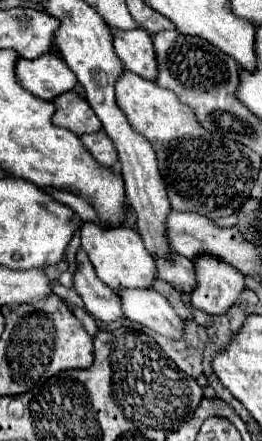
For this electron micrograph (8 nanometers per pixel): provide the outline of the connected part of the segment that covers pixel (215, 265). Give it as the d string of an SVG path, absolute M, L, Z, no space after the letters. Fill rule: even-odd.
M199 254L199 258L193 258L193 266L197 278L191 292L193 306L213 316L223 314L245 288L243 274L211 254Z

